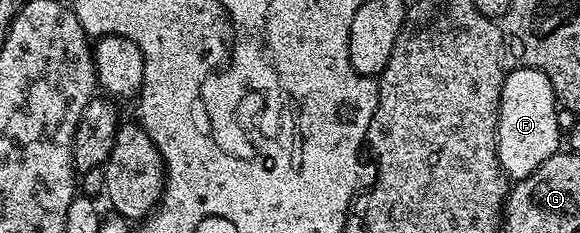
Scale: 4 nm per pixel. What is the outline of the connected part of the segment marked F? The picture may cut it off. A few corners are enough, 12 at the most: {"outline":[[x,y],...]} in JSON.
{"outline":[[513,67],[496,149],[524,180],[562,148],[550,78]]}

